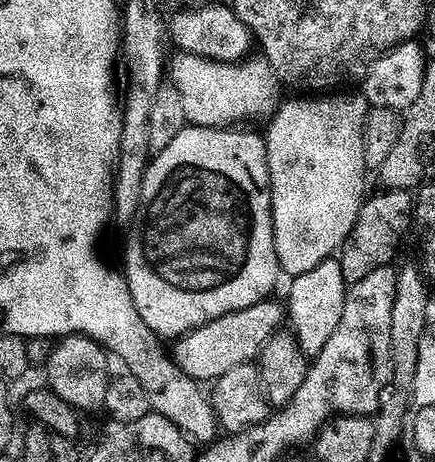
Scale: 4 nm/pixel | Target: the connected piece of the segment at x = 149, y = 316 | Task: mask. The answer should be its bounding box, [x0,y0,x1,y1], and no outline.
[124,126,280,338]

